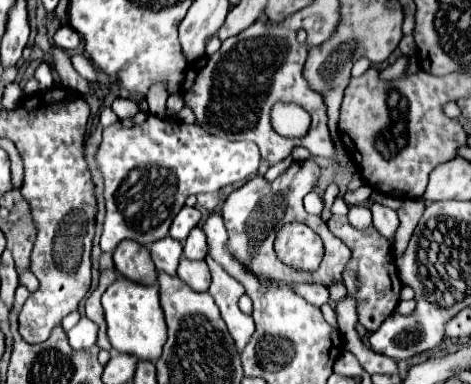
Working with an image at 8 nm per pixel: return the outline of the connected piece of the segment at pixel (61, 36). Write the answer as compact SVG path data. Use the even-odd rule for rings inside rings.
M61 25L59 31L53 35L53 43L65 51L73 51L79 45L79 33L69 25Z

